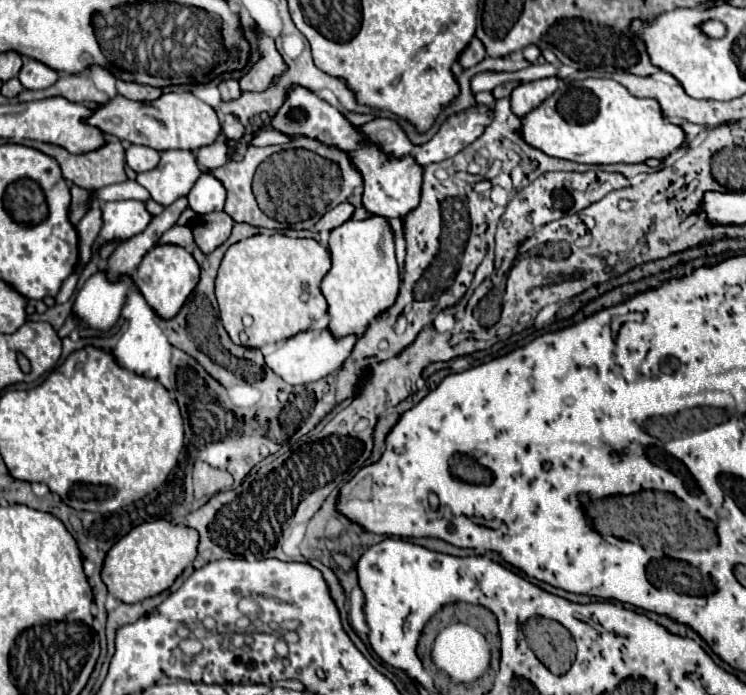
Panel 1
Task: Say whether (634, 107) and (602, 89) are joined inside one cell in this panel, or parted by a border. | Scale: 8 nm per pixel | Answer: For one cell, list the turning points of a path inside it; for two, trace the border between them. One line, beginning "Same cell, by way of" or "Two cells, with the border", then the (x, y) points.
Same cell, by way of (618, 100)

